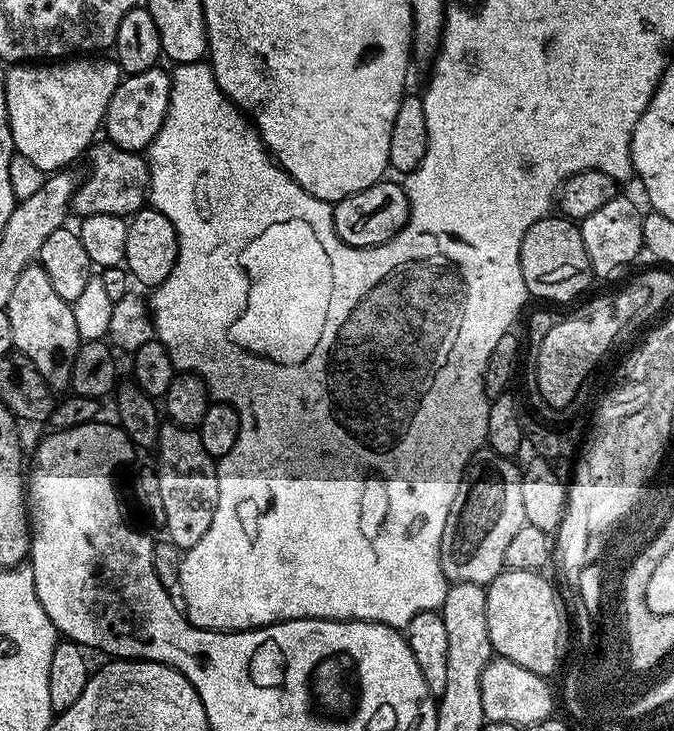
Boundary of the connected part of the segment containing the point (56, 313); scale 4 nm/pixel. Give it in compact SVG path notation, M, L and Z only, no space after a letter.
M38 262L26 266L14 290L6 311L10 314L14 349L24 356L42 374L53 390L67 389L74 374L74 358L82 343L78 326L74 322L74 310L67 304L50 283L46 270Z

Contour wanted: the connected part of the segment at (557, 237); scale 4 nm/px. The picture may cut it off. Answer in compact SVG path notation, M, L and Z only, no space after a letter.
M563 214L544 216L522 238L520 247L520 269L528 287L529 297L540 300L557 300L564 304L580 296L594 284L590 258L582 243L580 225Z

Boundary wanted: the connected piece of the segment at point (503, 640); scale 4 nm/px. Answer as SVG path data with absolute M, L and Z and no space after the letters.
M509 568L498 573L486 588L486 626L490 630L490 642L496 656L510 662L518 662L525 670L545 678L560 664L560 600L556 588L540 572Z

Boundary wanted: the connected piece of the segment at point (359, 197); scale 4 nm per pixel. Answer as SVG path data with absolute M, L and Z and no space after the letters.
M385 178L374 186L366 186L366 190L358 190L358 194L335 201L330 211L332 231L341 245L349 248L373 248L390 242L402 231L408 221L410 206L403 183L395 184L391 178Z

